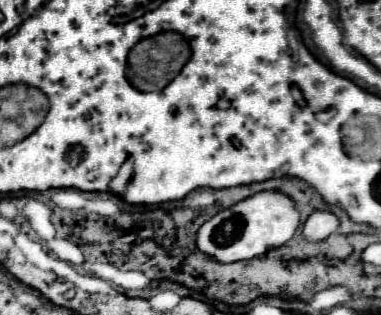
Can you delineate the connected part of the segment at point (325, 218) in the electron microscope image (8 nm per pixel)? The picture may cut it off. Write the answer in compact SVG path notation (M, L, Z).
M312 212L304 222L302 236L306 242L322 242L338 228L338 218L332 212Z

